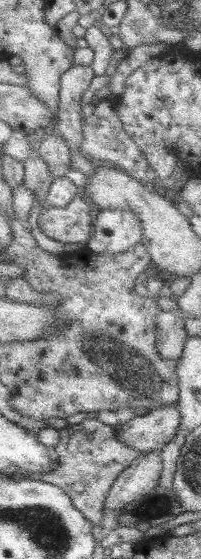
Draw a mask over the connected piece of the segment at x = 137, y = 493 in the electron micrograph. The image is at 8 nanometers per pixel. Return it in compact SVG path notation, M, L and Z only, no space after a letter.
M162 450L150 451L143 457L137 457L117 477L106 498L104 517L101 521L104 532L121 526L121 508L157 488L164 467Z

